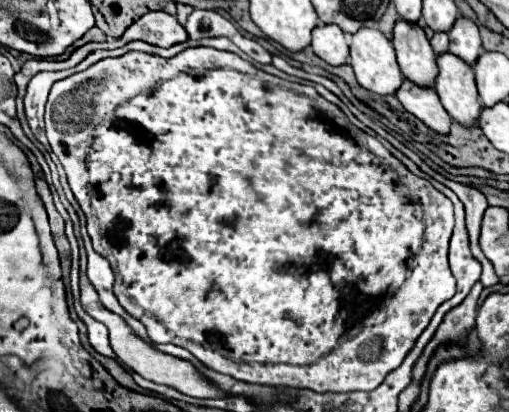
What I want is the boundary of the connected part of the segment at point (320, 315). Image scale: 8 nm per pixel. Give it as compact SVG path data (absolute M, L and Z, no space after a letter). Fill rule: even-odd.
M199 46L199 48L187 48L187 50L185 50L185 52L181 52L181 54L177 54L177 56L175 56L175 58L169 58L169 60L165 60L165 58L159 58L159 56L151 56L151 54L143 54L143 52L139 52L139 54L137 54L137 52L129 52L129 54L127 54L127 56L139 56L139 60L137 60L137 62L139 62L139 70L133 70L133 76L127 76L127 94L129 94L129 92L135 92L135 96L133 96L133 94L131 94L131 98L129 98L129 96L123 96L123 98L115 98L115 94L113 94L113 64L115 64L115 58L105 58L105 60L101 60L101 62L97 62L97 64L93 64L93 66L91 66L91 68L87 68L87 70L85 70L85 72L79 72L79 74L73 74L73 76L69 76L69 78L65 78L65 80L59 80L59 82L55 82L55 84L53 84L53 88L51 88L51 92L49 92L49 100L47 100L47 108L45 108L45 132L47 132L47 140L49 140L49 146L51 146L51 150L53 150L53 152L55 152L55 156L57 156L57 158L59 158L59 162L61 162L61 164L63 164L63 168L65 168L65 174L67 174L67 182L69 182L69 186L71 186L71 192L73 192L73 194L75 194L75 200L77 200L77 202L79 202L79 206L81 206L81 210L83 210L83 212L85 212L85 216L87 216L87 232L89 232L89 236L91 236L91 242L93 242L93 250L95 250L95 252L97 252L97 254L101 254L101 256L103 256L103 258L107 258L107 260L109 260L109 264L111 264L111 268L113 268L113 272L115 272L115 296L117 296L117 300L119 300L119 304L121 304L121 306L123 306L123 308L125 308L125 312L127 312L127 314L131 314L131 316L133 316L133 318L137 318L137 320L141 320L141 322L143 322L143 326L145 326L145 328L147 328L147 334L149 334L149 338L151 338L151 342L153 342L153 344L169 344L169 342L171 342L171 344L175 344L175 346L181 346L181 348L185 348L185 350L189 350L189 352L191 352L191 354L193 354L193 356L195 356L195 358L197 358L197 360L199 360L199 362L201 362L201 364L205 364L205 366L207 366L207 368L211 368L211 370L215 370L215 372L221 372L221 374L229 374L229 376L233 376L233 378L235 378L235 380L243 380L243 382L255 382L255 384L269 384L269 386L291 386L291 388L309 388L309 390L315 390L315 392L355 392L355 390L367 390L367 392L369 392L369 390L375 390L375 388L377 388L377 386L379 386L379 384L381 384L381 382L383 382L383 380L385 380L385 376L387 376L387 374L389 374L389 372L391 372L391 370L395 370L395 368L399 368L399 366L401 366L401 362L403 362L403 358L405 358L405 356L407 356L407 354L409 354L409 352L411 352L411 348L413 348L413 346L415 346L415 342L417 342L417 338L419 338L419 336L421 336L421 332L423 332L423 330L425 330L425 328L427 328L427 326L429 326L429 322L431 322L431 318L433 318L433 314L435 314L435 310L437 310L437 306L439 306L439 304L443 304L443 302L445 302L445 300L449 300L449 298L451 298L451 296L453 296L453 294L455 294L455 278L453 278L453 274L451 274L451 270L449 270L449 264L447 264L447 250L449 250L449 238L451 238L451 232L453 232L453 204L451 204L451 200L449 200L449 198L447 198L447 196L443 196L443 194L441 194L441 192L437 192L437 190L435 190L435 188L433 188L433 184L431 184L431 182L429 182L429 180L425 180L425 178L417 178L417 176L415 176L415 174L411 174L411 172L409 172L409 170L407 170L407 168L405 168L405 166L403 166L403 164L401 164L401 162L399 162L399 160L397 160L397 158L395 158L395 156L391 156L391 162L389 162L389 160L387 160L387 162L385 162L385 160L383 160L383 156L379 156L379 158L377 158L377 156L375 156L375 154L371 154L371 152L369 152L369 148L383 148L383 146L381 146L381 142L377 142L377 140L371 140L371 138L369 138L369 136L365 136L365 142L367 142L367 146L363 146L363 142L355 142L355 138L351 138L351 134L347 134L347 130L343 130L343 126L339 126L339 122L335 122L335 118L331 118L331 110L319 110L319 108L317 108L317 104L315 104L315 102L313 102L313 100L311 100L311 98L313 98L313 94L317 94L317 92L315 92L315 88L313 88L313 86L307 86L307 84L295 84L295 82L287 82L287 80L281 80L281 78L277 78L277 76L271 76L271 74L265 74L265 72L261 72L261 70L257 70L257 68L255 68L255 66L251 66L251 64L249 64L249 62L245 62L245 60L241 60L241 58L239 58L239 56L237 56L237 54L231 54L231 52L221 52L221 50L215 50L215 48L203 48L203 46ZM397 176L399 176L399 178L403 178L403 186L401 186L401 184L397 184L397 182L395 182L395 180L397 180ZM405 186L407 186L407 188L409 188L409 190L411 190L411 194L415 194L415 198L419 198L419 202L423 202L423 208L421 208L421 204L419 204L419 202L417 202L417 200L413 200L413 198L411 198L411 196L409 196L409 190L407 190L407 188L405 188ZM191 290L195 290L195 292L203 292L203 290L211 290L211 292L213 292L213 294L211 294L211 296L191 296ZM376 310L377 310L377 311L379 311L379 312L381 312L381 313L382 313L382 312L383 312L383 313L382 313L382 314L384 314L384 315L385 315L385 316L386 316L386 311L387 311L387 318L385 318L385 320L387 320L387 322L383 322L383 324L379 324L379 326L361 326L361 323L362 323L362 322L363 322L363 323L364 323L364 324L365 324L365 323L366 323L366 320L365 320L365 317L366 317L366 316L367 316L367 314L374 314L374 315L372 315L372 317L373 317L373 318L374 318L374 317L375 317L375 315L376 315L376 313L371 313L371 312L373 312L373 311L376 311ZM355 326L361 326L361 328L359 328L359 332L357 332L357 334L349 334L349 332L351 332L351 330L353 330L353 328L355 328Z

